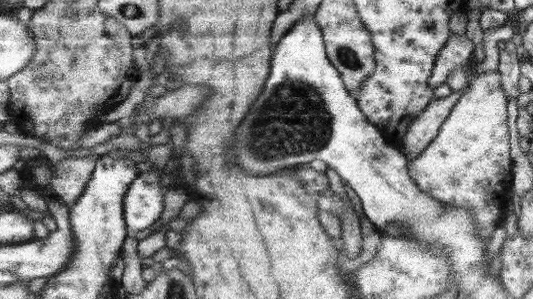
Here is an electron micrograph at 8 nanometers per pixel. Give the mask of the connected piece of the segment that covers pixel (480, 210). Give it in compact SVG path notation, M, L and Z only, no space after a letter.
M488 72L470 80L458 103L444 120L436 138L430 142L420 155L407 162L408 174L416 186L430 198L442 204L442 210L462 208L472 216L473 236L486 247L498 226L505 226L506 206L511 203L512 160L510 157L510 137L507 124L507 96L501 88L501 75Z

